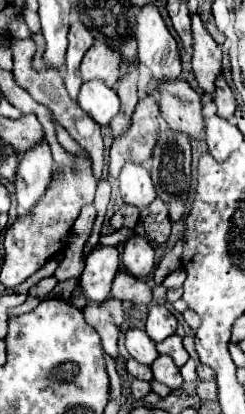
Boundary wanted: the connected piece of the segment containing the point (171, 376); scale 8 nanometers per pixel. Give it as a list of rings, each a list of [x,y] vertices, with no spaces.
[[[159,355],[153,363],[151,363],[151,371],[153,371],[153,379],[161,381],[165,385],[169,385],[171,389],[179,389],[183,379],[179,373],[179,367],[173,363],[171,357],[167,355]]]

